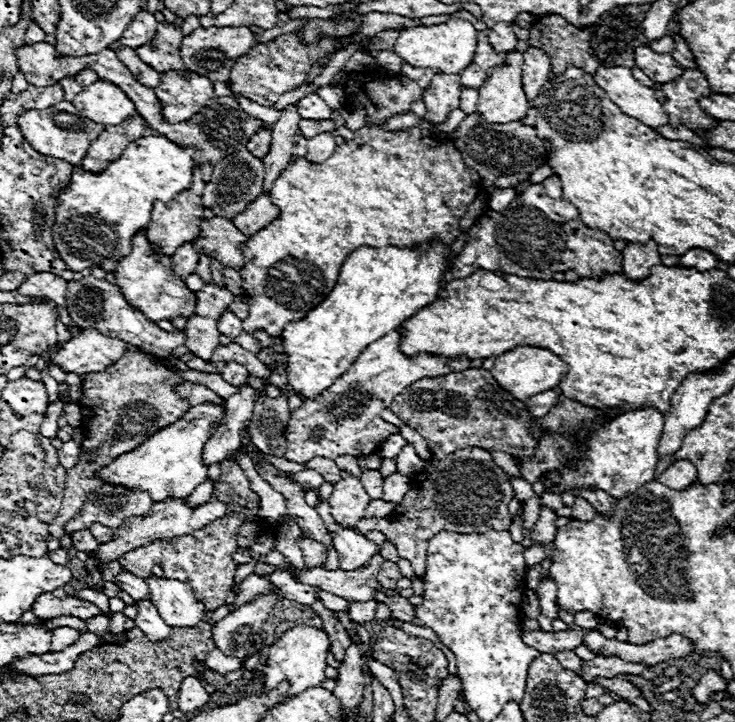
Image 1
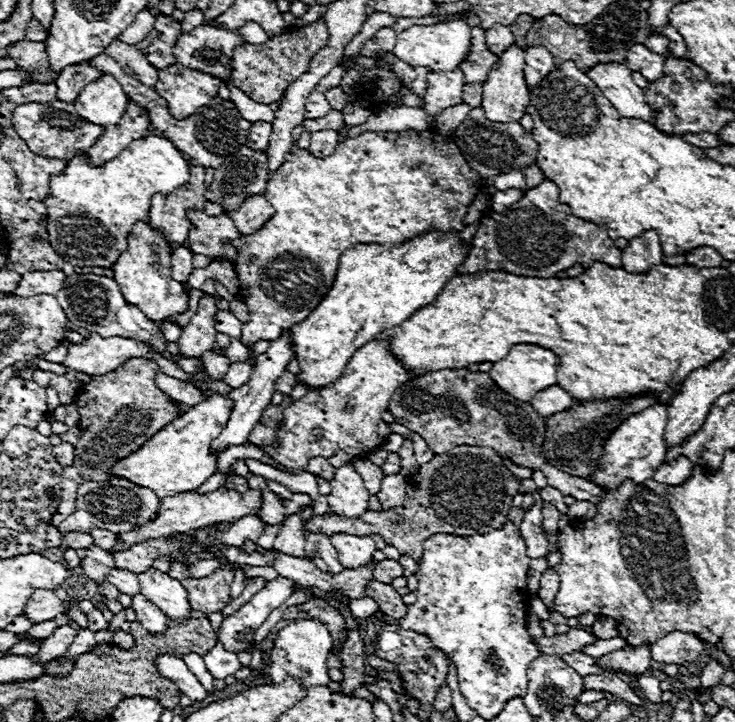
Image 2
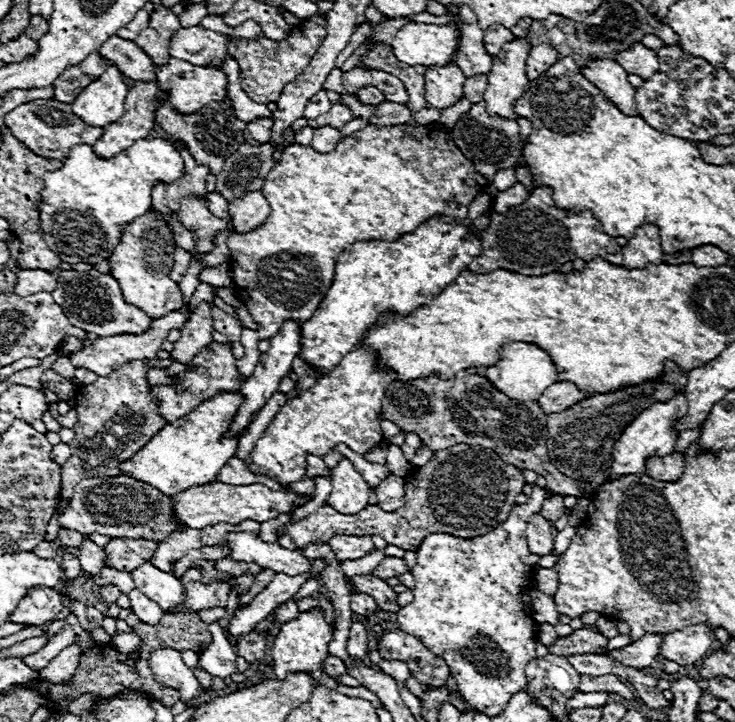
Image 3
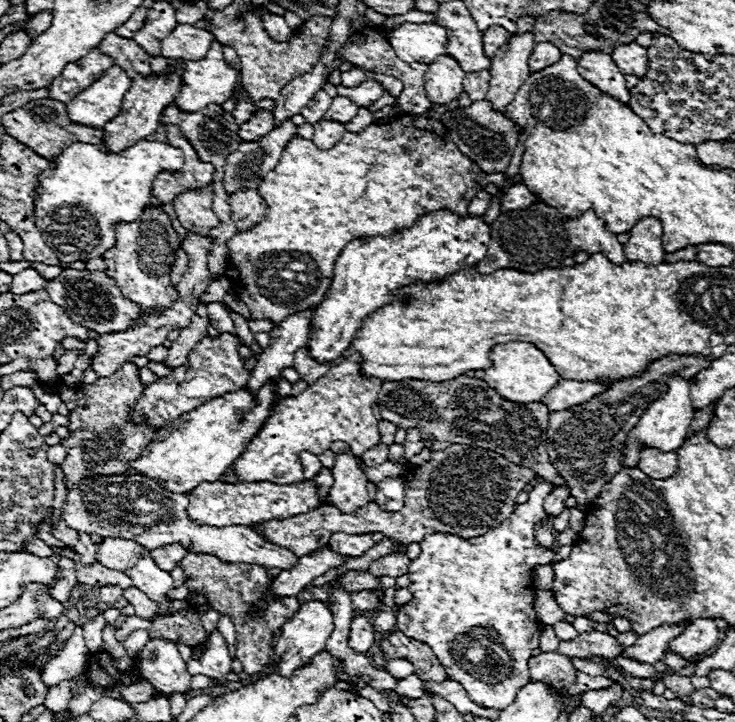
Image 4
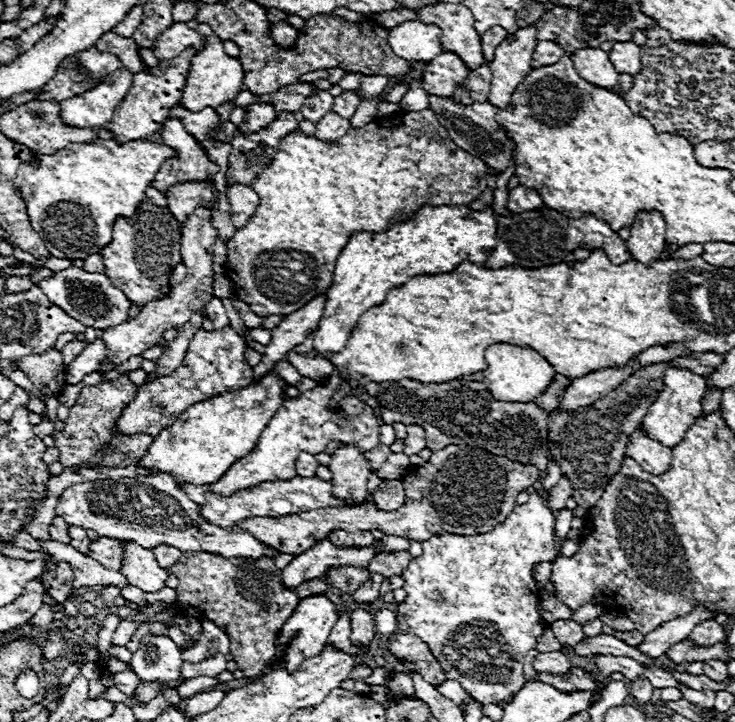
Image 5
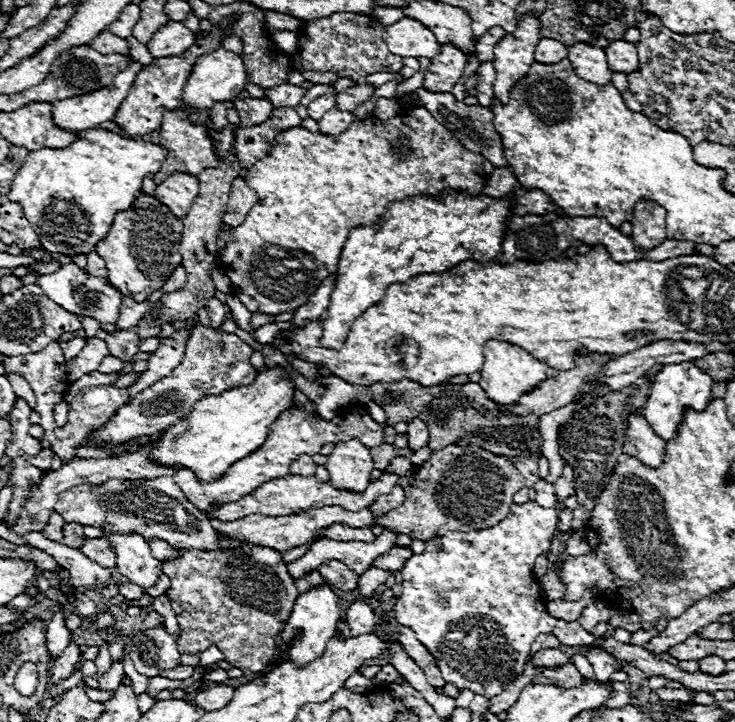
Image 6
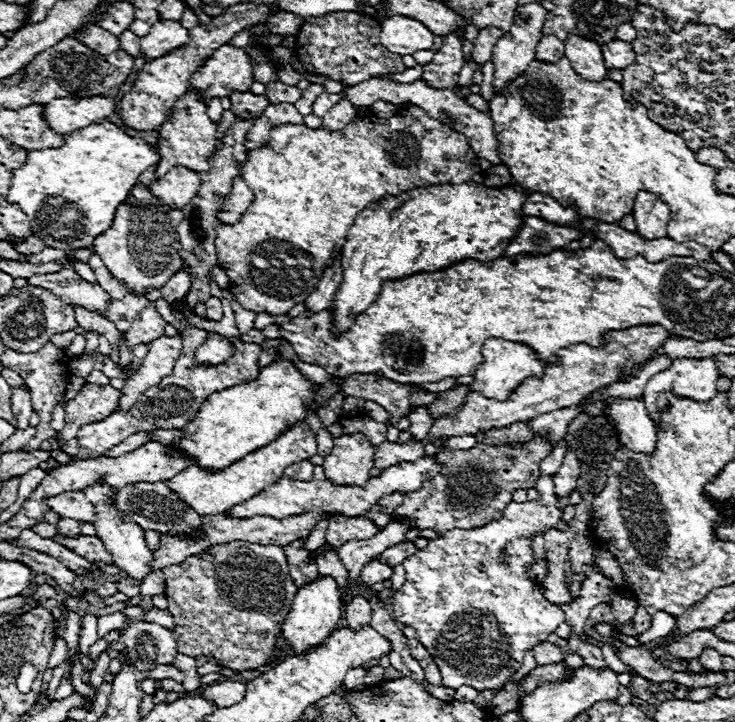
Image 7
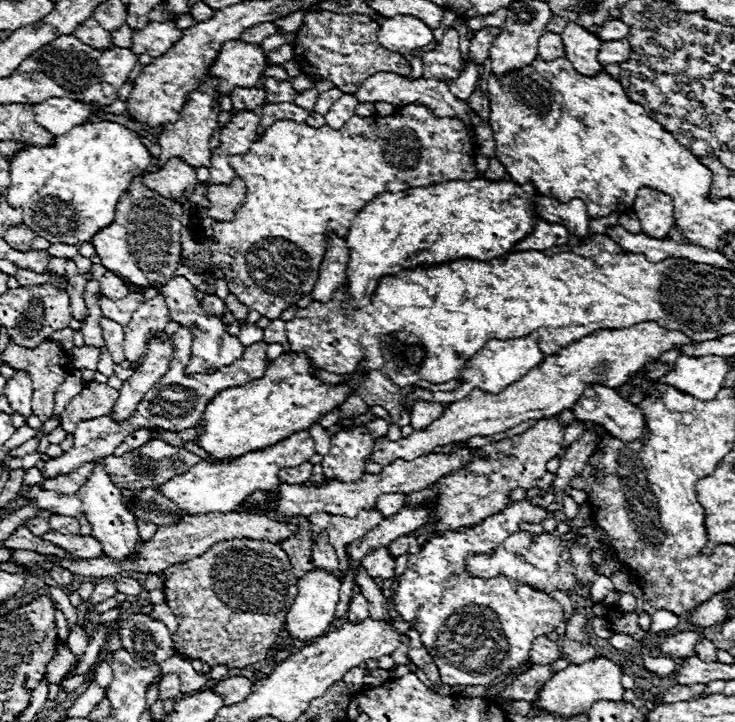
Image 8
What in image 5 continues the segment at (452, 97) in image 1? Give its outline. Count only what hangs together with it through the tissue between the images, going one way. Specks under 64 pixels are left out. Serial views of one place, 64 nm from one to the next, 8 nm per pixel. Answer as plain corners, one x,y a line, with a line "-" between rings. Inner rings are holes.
444,50
436,60
428,62
424,70
422,88
434,96
452,96
456,84
460,84
468,74
466,64
454,52

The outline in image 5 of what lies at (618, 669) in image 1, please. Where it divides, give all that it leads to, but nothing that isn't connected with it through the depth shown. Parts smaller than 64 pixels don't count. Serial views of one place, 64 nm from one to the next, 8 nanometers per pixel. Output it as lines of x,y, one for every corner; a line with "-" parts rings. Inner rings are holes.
694,608
688,616
664,622
662,626
658,626
656,630
652,630
650,634
646,634
644,642
638,644
638,648
642,652
646,652
650,658
658,658
662,656
670,646
686,640
692,632
692,628
704,620
716,618
716,612
708,610
708,608

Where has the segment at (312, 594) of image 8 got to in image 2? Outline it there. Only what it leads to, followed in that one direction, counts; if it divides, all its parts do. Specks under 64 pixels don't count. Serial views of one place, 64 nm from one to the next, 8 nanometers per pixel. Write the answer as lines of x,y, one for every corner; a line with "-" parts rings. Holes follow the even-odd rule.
304,618
294,620
284,626
274,640
274,648
270,652
270,678
272,682
282,682
282,670
288,676
302,678
304,686
328,686
330,676
326,672
326,660
332,649
332,636
328,628
318,618

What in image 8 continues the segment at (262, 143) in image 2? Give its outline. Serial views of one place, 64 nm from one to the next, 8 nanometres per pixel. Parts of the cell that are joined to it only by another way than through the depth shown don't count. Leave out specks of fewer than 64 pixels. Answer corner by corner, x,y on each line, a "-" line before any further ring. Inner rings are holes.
237,87
231,92
231,96
242,100
244,110
254,110
260,104
266,104
266,92
262,88
240,88

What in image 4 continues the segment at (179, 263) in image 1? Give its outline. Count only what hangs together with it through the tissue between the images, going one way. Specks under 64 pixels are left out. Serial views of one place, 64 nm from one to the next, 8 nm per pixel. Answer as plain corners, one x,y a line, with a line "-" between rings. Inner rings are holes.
180,248
178,254
176,254
176,264
174,264
172,272
170,272
170,280
172,280
172,282
180,282
180,278
182,278
184,272
186,272
186,266
188,266
188,256
186,256
184,250

